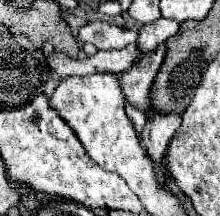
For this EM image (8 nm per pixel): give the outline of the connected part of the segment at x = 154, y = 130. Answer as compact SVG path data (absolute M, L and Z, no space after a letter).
M168 113L162 117L150 117L144 131L142 131L142 143L148 151L148 155L160 163L162 171L168 175L166 171L166 151L168 151L168 143L174 137L176 129L180 127L180 115L176 113Z

